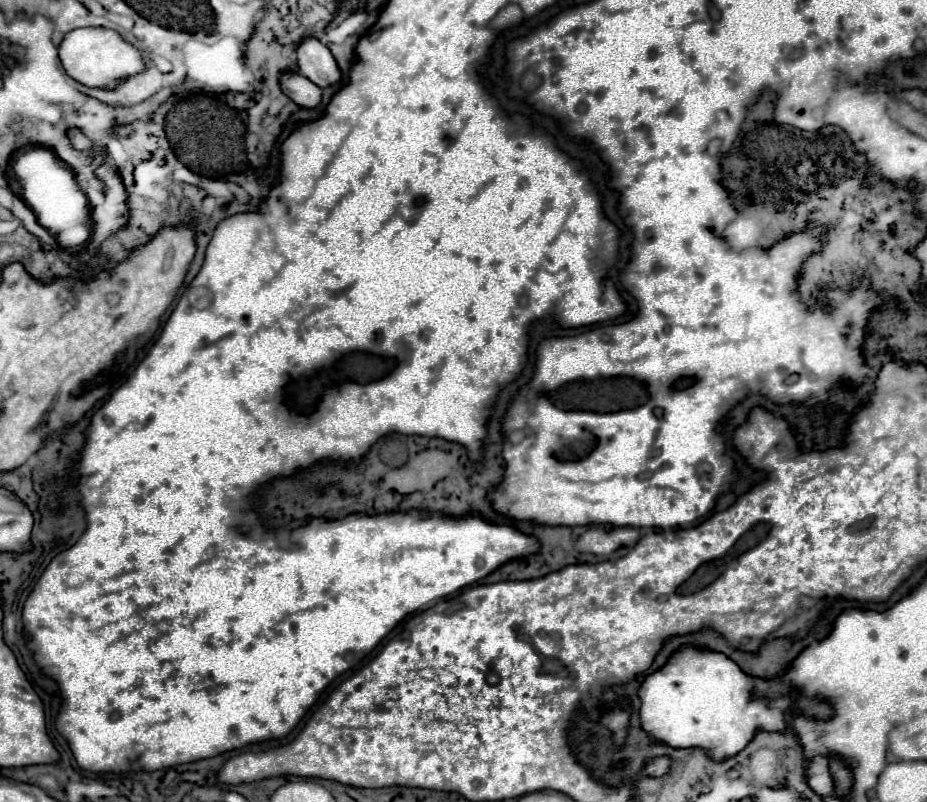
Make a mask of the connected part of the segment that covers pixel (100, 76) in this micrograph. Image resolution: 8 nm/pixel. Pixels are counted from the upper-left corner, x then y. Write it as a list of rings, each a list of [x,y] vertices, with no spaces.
[[[101,27],[75,29],[69,35],[65,35],[59,47],[59,57],[67,75],[71,75],[73,79],[77,79],[87,87],[113,87],[117,79],[143,71],[143,61],[139,51],[129,43],[125,43],[115,31]]]

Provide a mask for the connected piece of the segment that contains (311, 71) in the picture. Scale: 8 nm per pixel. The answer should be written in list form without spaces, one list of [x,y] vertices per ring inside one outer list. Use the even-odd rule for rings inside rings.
[[[305,37],[297,45],[297,55],[299,55],[299,73],[313,81],[319,87],[329,87],[341,79],[341,71],[327,49],[319,39],[315,37]]]

